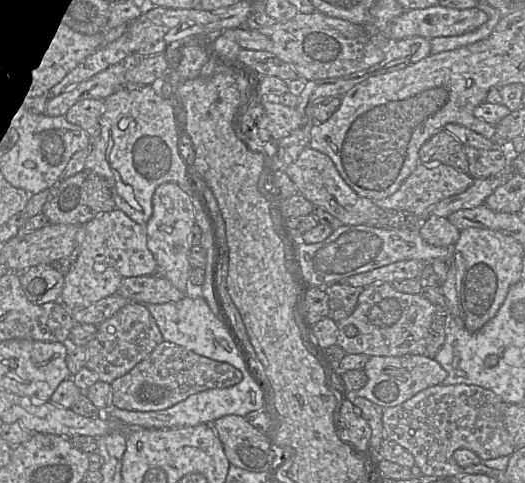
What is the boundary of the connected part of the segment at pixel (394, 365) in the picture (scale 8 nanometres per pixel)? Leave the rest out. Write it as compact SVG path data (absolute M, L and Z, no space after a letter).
M427 355L371 356L363 370L368 378L367 384L357 391L348 391L347 399L366 398L383 408L399 405L426 388L442 384L448 374Z

